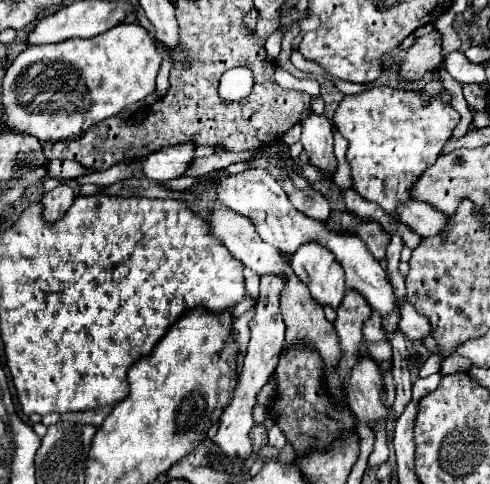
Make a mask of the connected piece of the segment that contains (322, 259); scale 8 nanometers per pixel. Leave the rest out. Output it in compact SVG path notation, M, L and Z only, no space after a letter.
M317 241L303 243L291 257L291 269L319 305L339 307L345 295L345 277L339 261L325 245Z

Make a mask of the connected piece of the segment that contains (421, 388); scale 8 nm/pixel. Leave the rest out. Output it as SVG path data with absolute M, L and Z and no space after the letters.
M439 372L426 378L417 378L412 385L412 400L415 401L415 403L419 403L422 397L438 387L441 378L442 375Z

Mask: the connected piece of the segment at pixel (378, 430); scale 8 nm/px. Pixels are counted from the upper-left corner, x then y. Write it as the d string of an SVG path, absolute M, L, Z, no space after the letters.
M377 423L377 425L373 425L373 431L375 431L375 443L373 452L368 458L368 468L386 462L389 457L385 425Z

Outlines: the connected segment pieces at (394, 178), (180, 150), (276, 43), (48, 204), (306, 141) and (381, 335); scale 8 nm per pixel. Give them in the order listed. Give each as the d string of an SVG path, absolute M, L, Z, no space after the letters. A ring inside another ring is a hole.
M429 81L419 91L403 91L403 89L391 89L387 85L381 85L365 93L347 95L333 115L335 127L349 141L347 163L351 167L353 189L365 199L379 203L385 209L385 213L393 217L395 217L397 205L411 197L411 187L415 185L415 181L419 181L423 171L431 167L435 159L441 155L443 145L447 143L447 139L451 137L451 131L461 119L459 113L451 107L451 103L445 103L441 99L441 89L443 87L439 81ZM423 93L429 95L429 101L423 101Z
M185 143L185 145L173 145L151 153L149 157L145 157L143 163L145 175L153 181L181 177L187 165L193 161L193 149L195 149L193 143Z
M277 29L266 41L265 48L268 56L272 60L276 60L281 52L282 32Z
M59 185L53 191L45 193L41 199L43 221L47 221L47 223L59 221L67 213L67 209L73 205L73 201L75 201L75 195L69 185Z
M311 111L301 121L301 127L303 127L301 143L309 157L309 163L319 167L325 173L335 173L337 161L333 155L333 133L331 133L333 123L331 123L331 119Z
M373 313L373 317L367 319L365 327L365 341L367 343L379 343L379 341L385 341L387 339L387 333L383 331L383 323L381 323L381 317L377 313Z

